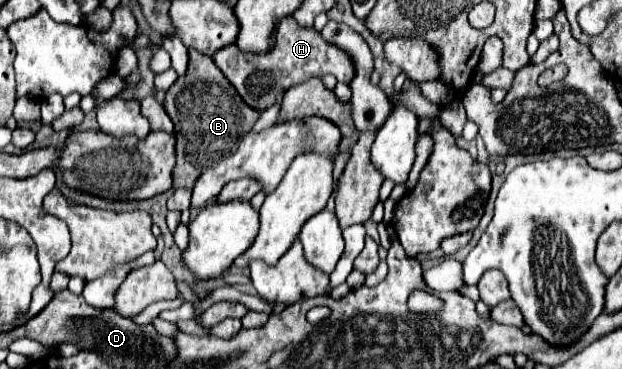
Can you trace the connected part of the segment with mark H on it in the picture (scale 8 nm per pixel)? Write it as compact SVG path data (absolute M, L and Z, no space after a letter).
M291 16L279 22L275 30L275 44L267 54L245 54L237 46L227 46L219 50L213 56L213 60L227 76L227 80L235 86L243 102L247 102L247 106L259 112L271 108L279 92L287 92L287 88L305 82L313 76L321 78L325 74L333 74L339 82L345 84L349 84L355 76L355 66L351 62L351 56L345 50L325 42L321 34L315 32L313 28L301 28Z

